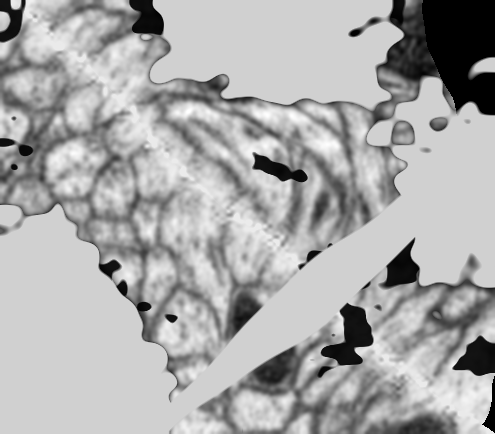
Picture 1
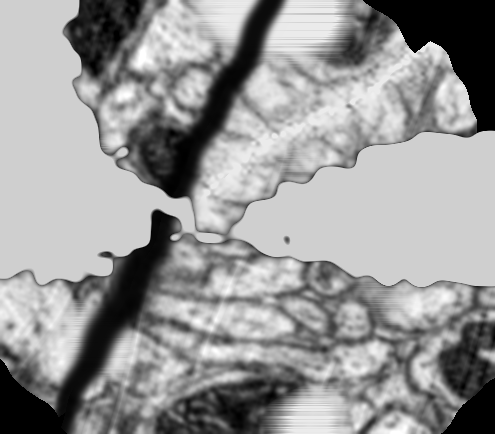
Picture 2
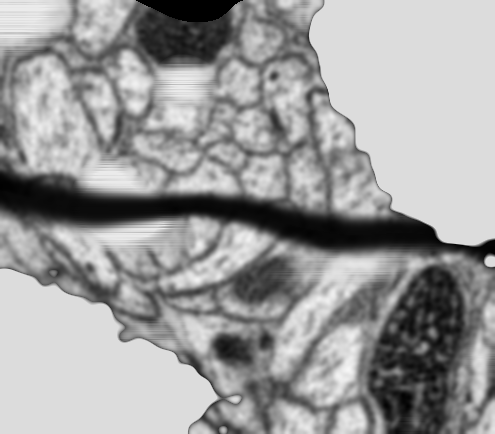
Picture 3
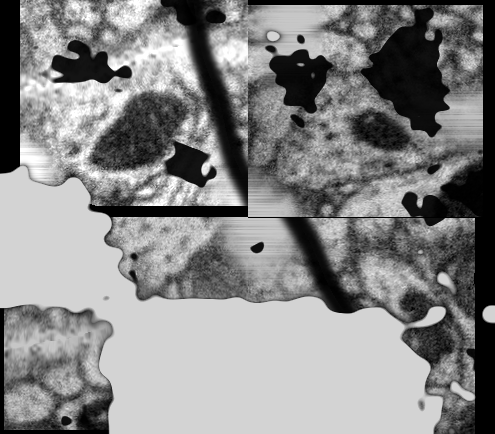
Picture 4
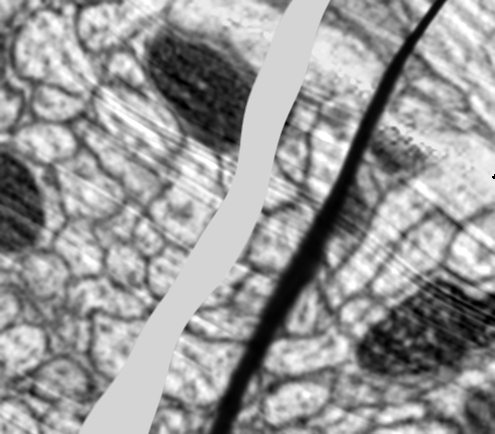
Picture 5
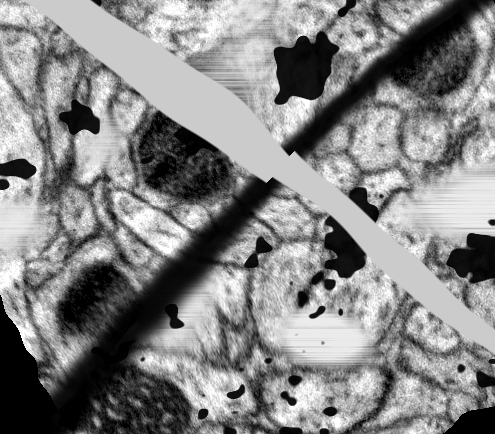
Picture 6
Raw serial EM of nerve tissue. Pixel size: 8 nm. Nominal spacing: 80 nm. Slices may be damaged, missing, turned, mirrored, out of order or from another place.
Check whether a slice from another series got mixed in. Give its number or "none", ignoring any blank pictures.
4

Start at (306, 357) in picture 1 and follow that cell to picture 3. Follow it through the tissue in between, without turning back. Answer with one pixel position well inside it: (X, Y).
(133, 258)

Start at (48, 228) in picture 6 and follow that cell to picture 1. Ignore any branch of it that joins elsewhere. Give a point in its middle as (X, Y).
(458, 302)

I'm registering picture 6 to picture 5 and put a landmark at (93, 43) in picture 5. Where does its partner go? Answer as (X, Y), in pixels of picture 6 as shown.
(275, 7)

